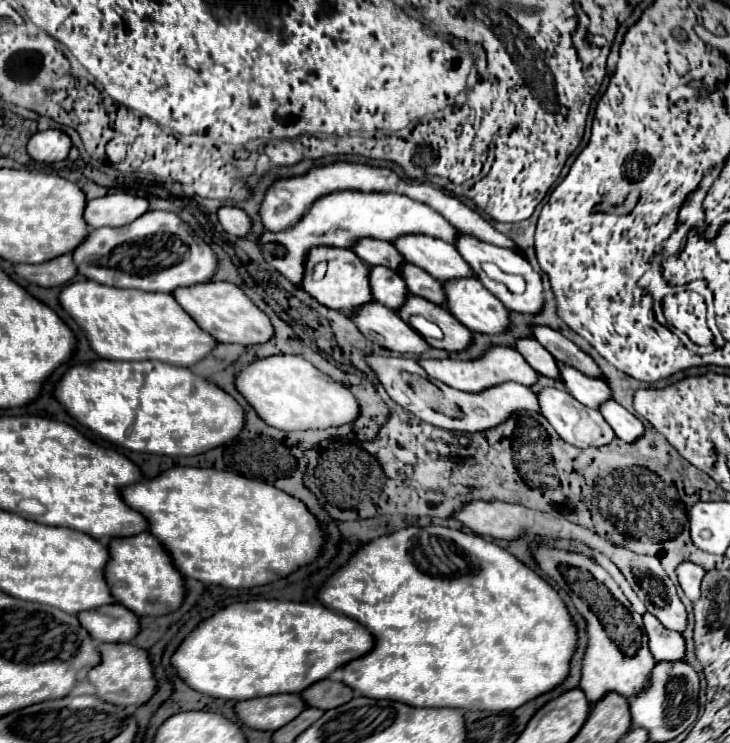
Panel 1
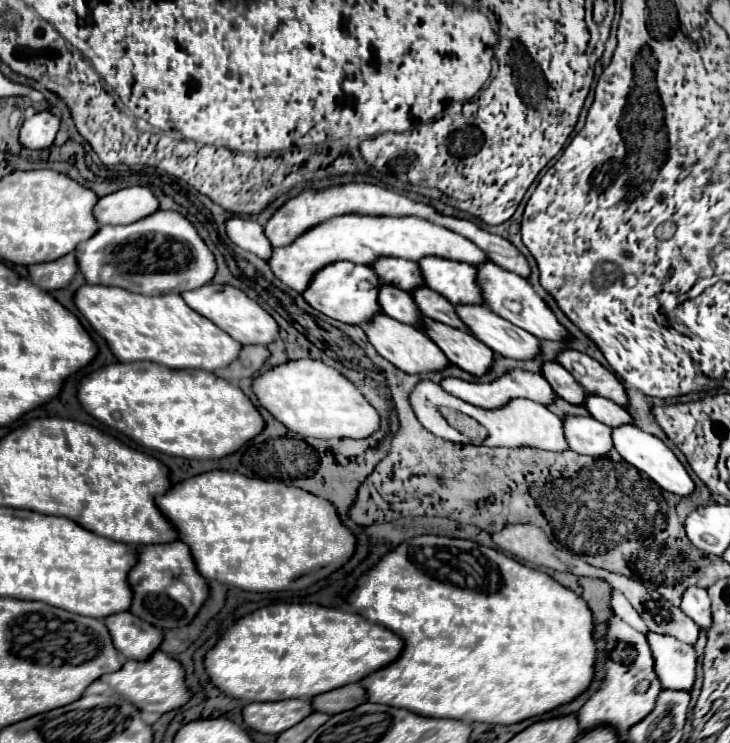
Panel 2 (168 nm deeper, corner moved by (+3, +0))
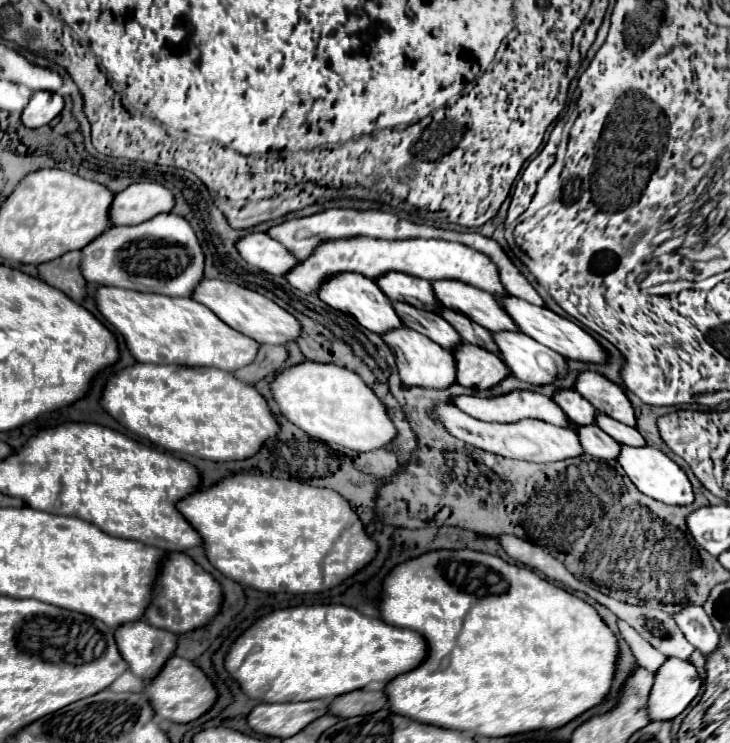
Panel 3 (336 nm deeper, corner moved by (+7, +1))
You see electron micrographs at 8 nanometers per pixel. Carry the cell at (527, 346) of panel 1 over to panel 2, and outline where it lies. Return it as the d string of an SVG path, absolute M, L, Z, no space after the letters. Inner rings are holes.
M552 360L544 362L542 364L542 374L560 398L568 400L570 404L584 404L584 396L586 396L584 390L572 378L572 374L568 370L564 370L558 362L552 362Z

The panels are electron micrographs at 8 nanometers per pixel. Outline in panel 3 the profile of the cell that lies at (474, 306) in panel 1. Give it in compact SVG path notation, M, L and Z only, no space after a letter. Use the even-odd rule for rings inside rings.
M496 333L500 355L510 373L530 385L550 385L568 371L568 359L524 333Z

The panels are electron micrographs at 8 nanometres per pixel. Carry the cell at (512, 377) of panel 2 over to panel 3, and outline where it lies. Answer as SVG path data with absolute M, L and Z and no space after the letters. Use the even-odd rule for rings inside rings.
M512 391L512 393L496 397L496 399L480 399L480 397L466 397L464 395L464 397L456 397L454 405L460 411L464 411L466 415L480 419L480 421L488 421L488 423L516 423L520 419L540 419L540 421L552 423L556 427L568 427L572 431L578 429L550 397L544 397L544 395L534 393L534 391Z

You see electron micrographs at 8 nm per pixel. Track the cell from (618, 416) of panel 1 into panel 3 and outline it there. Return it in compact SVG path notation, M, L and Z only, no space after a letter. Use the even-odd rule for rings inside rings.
M622 447L618 463L622 465L624 473L630 477L630 481L636 485L636 489L656 501L662 501L666 505L690 505L694 501L692 485L686 477L686 473L660 449L654 447Z

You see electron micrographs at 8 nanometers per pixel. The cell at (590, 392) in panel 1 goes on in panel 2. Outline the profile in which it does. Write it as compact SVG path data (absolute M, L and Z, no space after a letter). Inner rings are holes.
M586 394L584 404L586 404L588 412L590 412L596 420L608 424L610 428L616 428L616 426L622 426L622 424L632 422L632 418L630 418L630 414L626 412L626 408L620 408L616 402L608 400L608 398Z

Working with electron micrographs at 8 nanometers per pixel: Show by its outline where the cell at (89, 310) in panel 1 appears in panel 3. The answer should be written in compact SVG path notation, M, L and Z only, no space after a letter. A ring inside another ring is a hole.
M100 287L96 305L122 333L130 353L140 363L176 363L188 367L216 367L238 371L256 359L260 343L220 321L206 305L188 297L164 297L116 287Z

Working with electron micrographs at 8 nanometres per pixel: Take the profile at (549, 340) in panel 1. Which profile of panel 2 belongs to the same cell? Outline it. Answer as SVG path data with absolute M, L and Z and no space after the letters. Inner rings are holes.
M560 350L556 356L558 364L562 364L574 378L576 382L588 392L596 396L606 396L614 400L620 406L626 406L626 392L620 380L606 370L598 360L590 358L584 352L578 350Z

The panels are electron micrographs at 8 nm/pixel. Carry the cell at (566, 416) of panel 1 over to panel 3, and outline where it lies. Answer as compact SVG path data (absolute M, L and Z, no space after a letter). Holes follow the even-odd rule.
M596 425L578 427L578 437L584 447L584 453L600 461L612 461L612 459L618 459L620 455L620 445L614 443L614 439L604 431L600 431L600 427Z

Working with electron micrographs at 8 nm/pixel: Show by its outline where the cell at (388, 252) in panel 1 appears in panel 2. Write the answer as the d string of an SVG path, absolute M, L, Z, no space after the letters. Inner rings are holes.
M386 256L384 260L376 260L372 268L380 276L382 282L394 284L406 292L414 290L416 286L424 282L418 264L412 264L412 260L396 260L396 258Z

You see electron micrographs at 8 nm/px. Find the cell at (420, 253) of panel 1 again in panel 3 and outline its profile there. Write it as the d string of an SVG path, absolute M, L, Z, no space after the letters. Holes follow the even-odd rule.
M434 281L432 287L444 307L460 311L488 331L520 331L514 319L500 307L498 299L492 295L460 281Z

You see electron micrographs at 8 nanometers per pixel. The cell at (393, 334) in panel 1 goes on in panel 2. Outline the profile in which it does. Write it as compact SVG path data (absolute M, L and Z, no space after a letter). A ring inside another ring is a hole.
M378 312L364 326L364 332L366 332L370 344L376 348L376 352L380 356L384 356L388 362L392 362L396 368L400 368L408 374L422 374L422 372L430 372L430 370L442 370L442 368L448 366L448 360L442 354L442 350L420 328L398 322L390 316L386 316L384 312Z

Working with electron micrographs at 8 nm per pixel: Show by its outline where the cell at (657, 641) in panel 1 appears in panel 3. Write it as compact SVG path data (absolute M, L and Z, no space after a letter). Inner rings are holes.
M670 657L656 673L648 699L650 721L672 721L700 691L700 677L692 663Z

